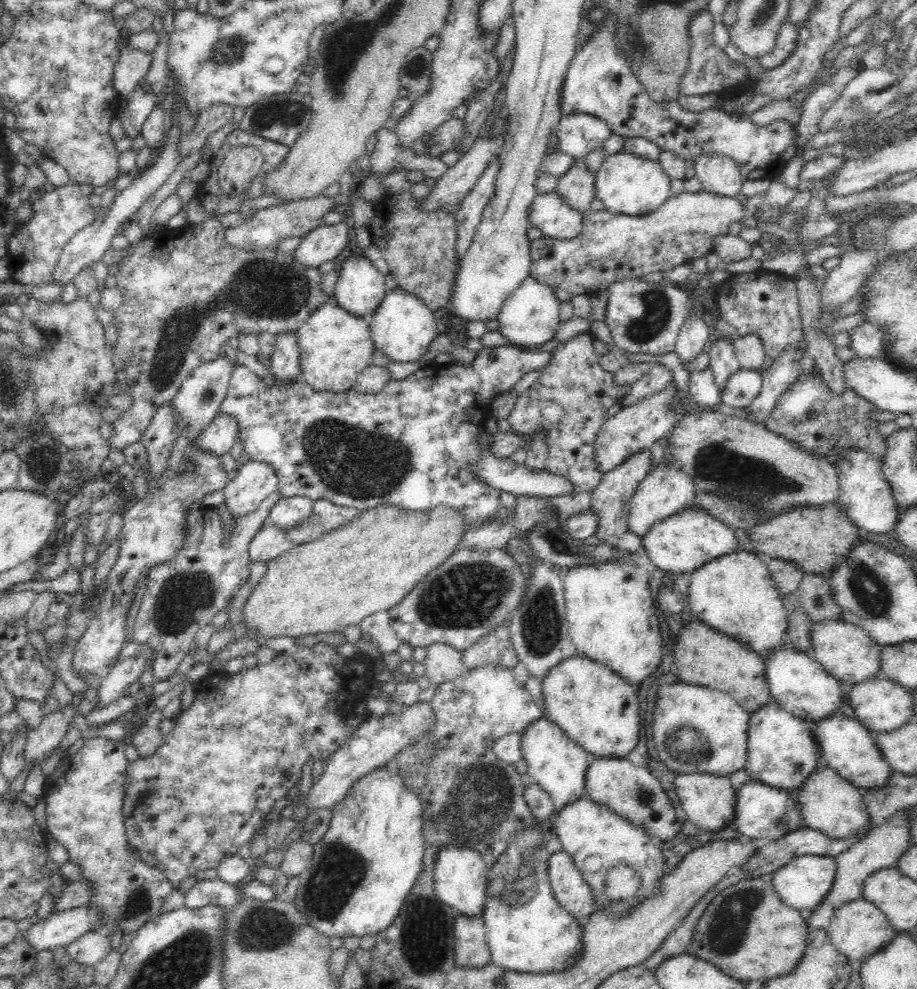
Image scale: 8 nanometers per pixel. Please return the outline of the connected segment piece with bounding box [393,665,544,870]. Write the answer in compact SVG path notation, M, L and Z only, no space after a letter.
M500 665L466 668L460 676L434 685L434 694L428 702L434 711L434 726L394 756L393 765L401 772L406 788L413 790L422 803L425 842L423 869L434 867L440 846L453 844L480 852L490 870L506 850L510 836L526 826L534 826L538 821L522 799L526 777L518 773L513 764L496 760L492 752L496 740L513 732L522 733L530 722L543 716L543 701L534 698L525 683L520 684L516 680L513 669Z

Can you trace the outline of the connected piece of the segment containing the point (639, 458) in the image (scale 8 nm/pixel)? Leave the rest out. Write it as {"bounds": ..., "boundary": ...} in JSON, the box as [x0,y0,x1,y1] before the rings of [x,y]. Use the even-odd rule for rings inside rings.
{"bounds":[590,449,653,552],"boundary":[[[650,449],[628,456],[628,459],[624,460],[622,464],[604,472],[596,488],[590,492],[592,495],[591,507],[594,509],[594,513],[598,515],[598,530],[595,535],[601,540],[612,542],[619,551],[637,552],[642,549],[641,538],[629,530],[628,514],[632,495],[636,492],[638,482],[650,470],[650,466],[653,464],[652,460]]]}

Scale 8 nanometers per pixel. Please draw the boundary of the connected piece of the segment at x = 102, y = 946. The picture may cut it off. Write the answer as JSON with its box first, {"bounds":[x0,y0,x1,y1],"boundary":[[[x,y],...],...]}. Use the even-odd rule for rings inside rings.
{"bounds":[65,931,111,966],"boundary":[[[89,931],[65,948],[71,960],[83,965],[94,966],[106,958],[107,954],[110,954],[111,938],[98,932]]]}

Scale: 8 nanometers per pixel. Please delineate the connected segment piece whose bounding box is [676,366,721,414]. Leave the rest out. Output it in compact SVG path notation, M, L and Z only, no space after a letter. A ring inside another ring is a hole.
M710 367L703 370L692 372L689 381L690 400L680 400L680 404L676 404L676 409L680 407L682 411L696 412L695 406L714 406L720 404L720 388L716 385L714 374Z

